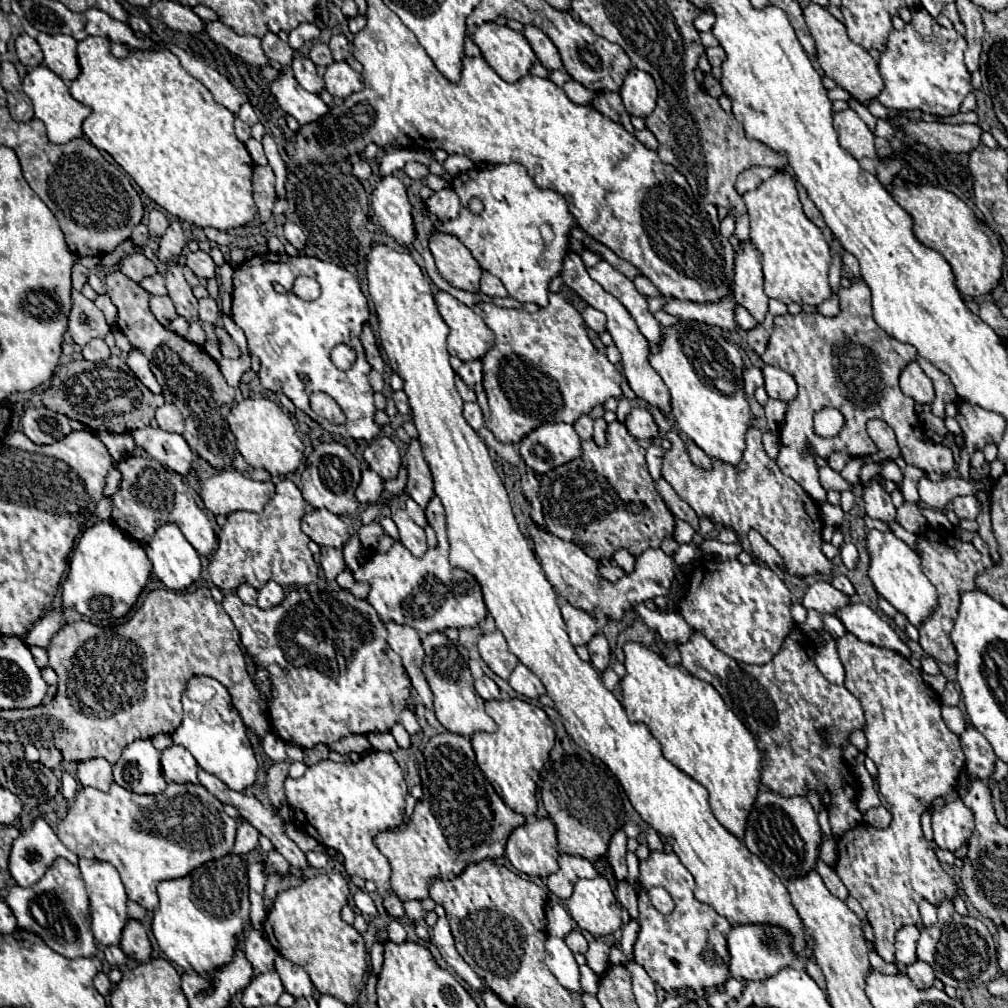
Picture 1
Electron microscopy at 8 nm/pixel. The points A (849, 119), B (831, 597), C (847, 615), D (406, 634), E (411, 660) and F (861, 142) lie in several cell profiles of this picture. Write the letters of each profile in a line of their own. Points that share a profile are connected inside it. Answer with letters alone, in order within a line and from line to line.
A F
B
C
D E

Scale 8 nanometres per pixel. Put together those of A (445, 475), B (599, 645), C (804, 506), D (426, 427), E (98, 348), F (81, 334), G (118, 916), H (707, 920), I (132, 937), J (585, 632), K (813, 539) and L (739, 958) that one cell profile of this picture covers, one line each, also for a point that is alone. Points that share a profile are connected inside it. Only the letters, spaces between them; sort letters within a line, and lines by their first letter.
A D
B
C K
E
F
G
H
I
J
L

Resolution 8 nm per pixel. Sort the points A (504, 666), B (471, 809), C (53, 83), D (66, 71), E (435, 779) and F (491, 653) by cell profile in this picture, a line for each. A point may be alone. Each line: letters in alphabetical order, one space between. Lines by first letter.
A F
B E
C
D

